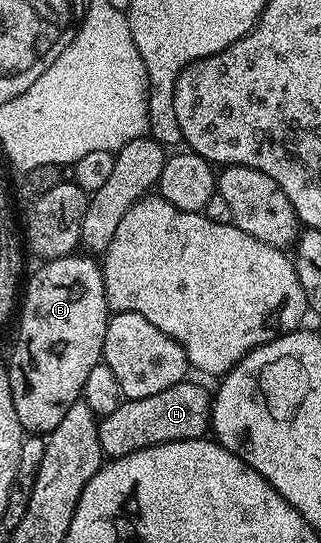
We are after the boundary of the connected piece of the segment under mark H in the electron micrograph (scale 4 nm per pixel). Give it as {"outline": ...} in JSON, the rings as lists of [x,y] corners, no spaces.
{"outline":[[[193,379],[176,383],[172,387],[159,391],[157,395],[148,395],[148,399],[123,400],[112,415],[101,418],[98,423],[100,447],[107,458],[132,455],[144,447],[160,443],[202,439],[212,429],[212,393],[204,386],[197,385]]]}

